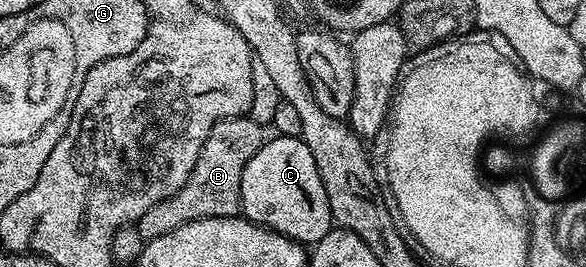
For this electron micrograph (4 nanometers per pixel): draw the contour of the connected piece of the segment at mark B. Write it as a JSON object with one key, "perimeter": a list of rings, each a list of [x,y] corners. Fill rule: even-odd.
{"perimeter":[[[248,115],[227,117],[213,127],[198,155],[198,163],[194,163],[190,179],[186,179],[184,186],[173,197],[167,197],[162,203],[154,203],[154,207],[140,217],[138,228],[145,239],[166,235],[199,217],[241,216],[242,171],[246,171],[246,163],[250,163],[266,140],[263,127],[252,119]]]}

